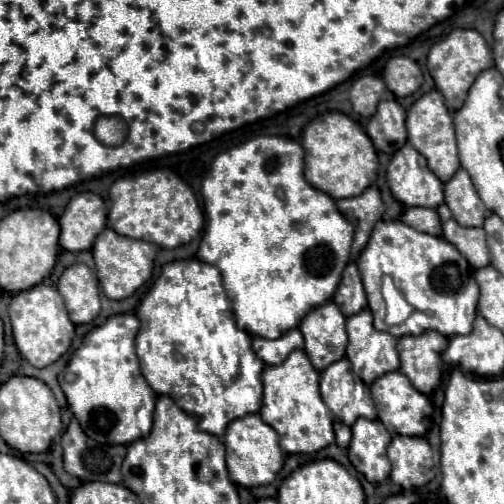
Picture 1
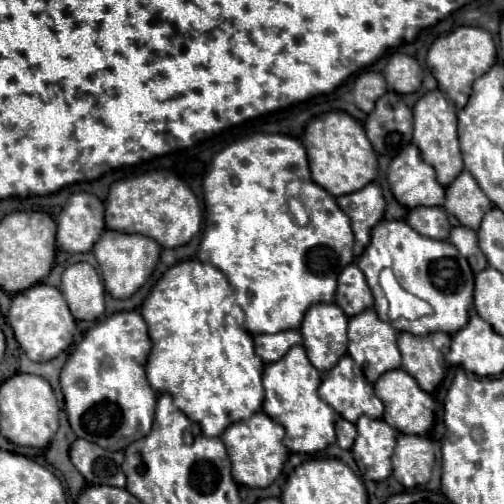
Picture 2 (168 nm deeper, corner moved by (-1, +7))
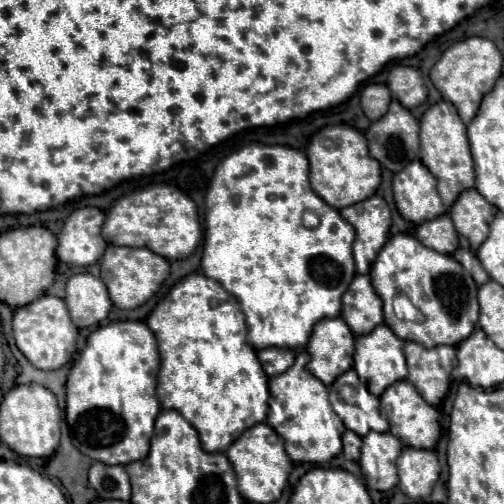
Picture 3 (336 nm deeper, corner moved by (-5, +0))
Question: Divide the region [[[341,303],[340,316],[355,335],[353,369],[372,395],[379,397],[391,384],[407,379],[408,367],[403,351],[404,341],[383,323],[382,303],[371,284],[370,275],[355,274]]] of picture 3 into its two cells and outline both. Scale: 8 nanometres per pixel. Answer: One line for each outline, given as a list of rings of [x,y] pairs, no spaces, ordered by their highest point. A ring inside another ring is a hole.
[[[355,274],[341,303],[340,316],[355,336],[368,333],[383,323],[382,303],[371,284],[370,275]]]
[[[384,323],[376,325],[368,333],[355,336],[353,369],[372,395],[379,397],[391,384],[407,379],[408,367],[403,344],[404,341]]]

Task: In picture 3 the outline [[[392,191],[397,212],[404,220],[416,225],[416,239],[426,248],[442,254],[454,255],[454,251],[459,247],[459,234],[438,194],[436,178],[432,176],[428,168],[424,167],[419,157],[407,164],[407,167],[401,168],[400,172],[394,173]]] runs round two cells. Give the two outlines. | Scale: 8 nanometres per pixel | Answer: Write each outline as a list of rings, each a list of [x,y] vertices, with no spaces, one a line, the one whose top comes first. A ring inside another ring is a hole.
[[[419,157],[394,173],[392,191],[397,212],[415,225],[434,220],[448,211],[438,194],[436,178]]]
[[[447,213],[416,225],[416,239],[426,248],[442,254],[454,255],[454,251],[459,247],[458,236],[455,225]]]

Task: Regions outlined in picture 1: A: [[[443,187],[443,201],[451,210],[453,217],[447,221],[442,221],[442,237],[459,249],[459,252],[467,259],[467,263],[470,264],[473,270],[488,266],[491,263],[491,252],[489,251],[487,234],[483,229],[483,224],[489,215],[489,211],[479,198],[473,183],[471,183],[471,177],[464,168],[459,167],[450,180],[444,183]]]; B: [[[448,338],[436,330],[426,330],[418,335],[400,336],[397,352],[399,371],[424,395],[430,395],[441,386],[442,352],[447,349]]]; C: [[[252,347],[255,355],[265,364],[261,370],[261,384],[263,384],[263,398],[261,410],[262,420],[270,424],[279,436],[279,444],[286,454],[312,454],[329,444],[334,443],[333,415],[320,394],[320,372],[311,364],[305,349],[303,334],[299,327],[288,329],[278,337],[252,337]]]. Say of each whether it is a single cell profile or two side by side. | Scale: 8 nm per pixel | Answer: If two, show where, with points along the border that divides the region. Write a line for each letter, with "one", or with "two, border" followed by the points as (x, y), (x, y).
A: two, border (452, 217), (464, 226), (482, 227)
B: one
C: two, border (303, 349), (296, 348), (281, 363), (265, 365)

